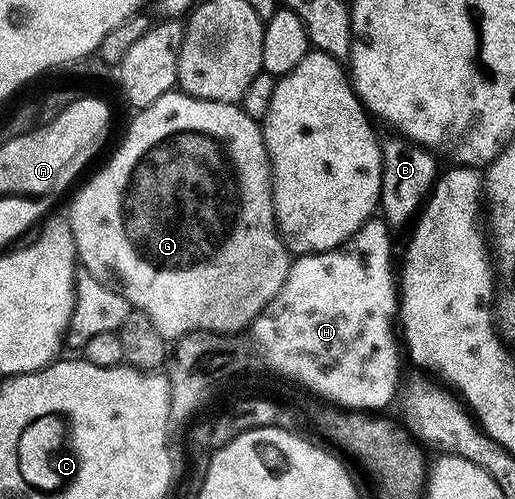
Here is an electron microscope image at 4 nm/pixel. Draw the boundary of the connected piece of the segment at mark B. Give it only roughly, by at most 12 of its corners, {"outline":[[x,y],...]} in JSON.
{"outline":[[406,137],[379,138],[379,212],[415,218],[436,183],[437,154]]}

